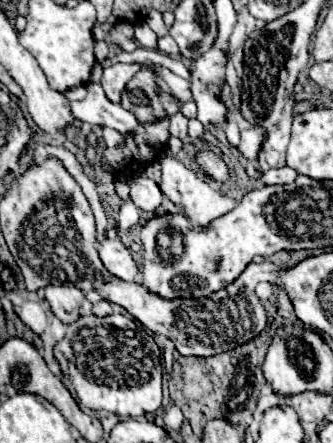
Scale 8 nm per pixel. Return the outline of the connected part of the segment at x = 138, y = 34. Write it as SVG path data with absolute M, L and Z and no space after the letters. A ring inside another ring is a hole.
M139 22L134 26L134 39L143 48L157 49L158 36L151 30L146 22Z

